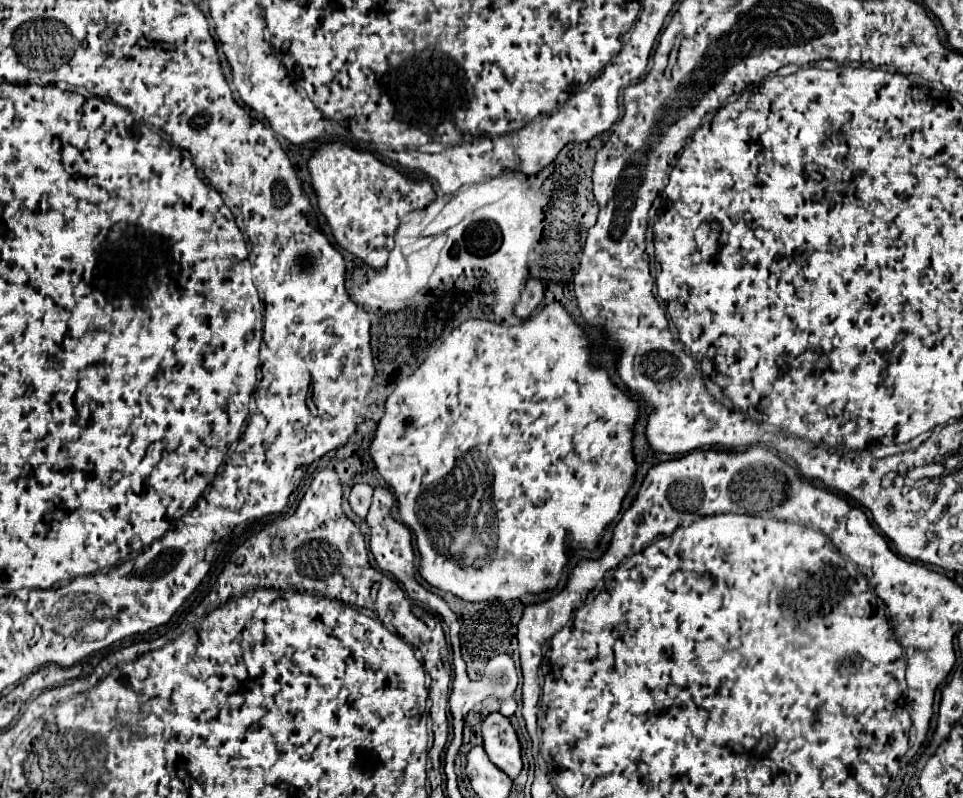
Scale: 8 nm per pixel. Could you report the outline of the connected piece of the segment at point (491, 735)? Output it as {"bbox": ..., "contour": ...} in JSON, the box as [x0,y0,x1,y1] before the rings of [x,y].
{"bbox":[482,713,522,779],"contour":[[[490,713],[482,723],[482,737],[492,763],[496,763],[496,767],[500,767],[508,777],[516,779],[522,771],[522,747],[510,719],[500,713]]]}

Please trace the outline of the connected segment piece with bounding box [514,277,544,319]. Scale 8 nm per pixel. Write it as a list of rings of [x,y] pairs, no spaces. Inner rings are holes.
[[[528,277],[526,287],[524,287],[524,291],[522,291],[520,301],[516,303],[514,313],[516,313],[520,319],[528,319],[528,317],[532,315],[532,311],[540,305],[542,297],[544,297],[544,287],[542,287],[542,283],[540,283],[536,277]]]

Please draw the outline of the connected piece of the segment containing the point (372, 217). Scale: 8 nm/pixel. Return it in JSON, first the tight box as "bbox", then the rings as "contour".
{"bbox":[308,141,436,267],"contour":[[[330,141],[318,143],[308,159],[310,185],[318,197],[318,209],[326,217],[336,243],[360,257],[370,267],[384,267],[394,249],[394,231],[400,219],[412,209],[424,209],[436,199],[430,181],[416,181],[390,165],[378,161],[372,153]]]}

